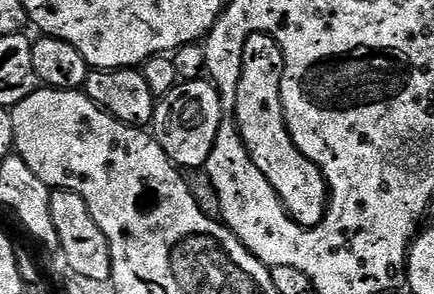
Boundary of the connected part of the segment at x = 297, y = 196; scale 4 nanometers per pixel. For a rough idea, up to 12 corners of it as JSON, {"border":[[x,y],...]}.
{"border":[[249,35],[235,118],[251,162],[290,218],[314,228],[325,175],[285,121],[282,48]]}

